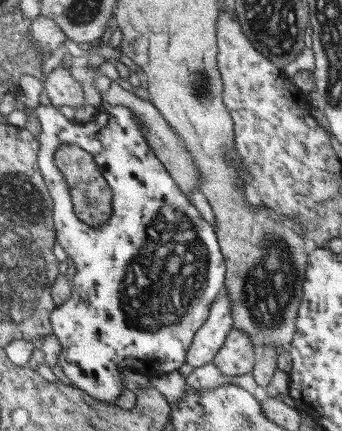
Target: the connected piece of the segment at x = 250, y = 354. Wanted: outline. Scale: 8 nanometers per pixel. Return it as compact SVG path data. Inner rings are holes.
M234 328L212 362L225 375L235 377L235 375L245 375L249 371L253 373L259 355L247 332Z

